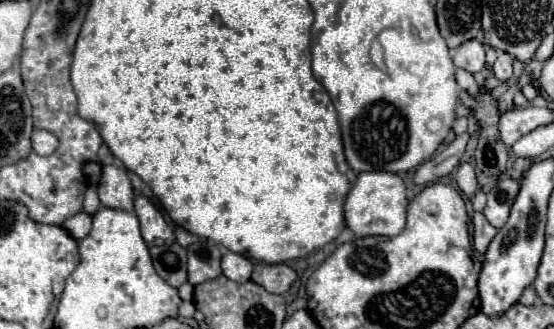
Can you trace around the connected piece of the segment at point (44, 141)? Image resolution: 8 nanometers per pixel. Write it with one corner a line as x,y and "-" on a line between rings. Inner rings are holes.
34,131
32,147
38,155
50,155
58,147
58,139
48,131

